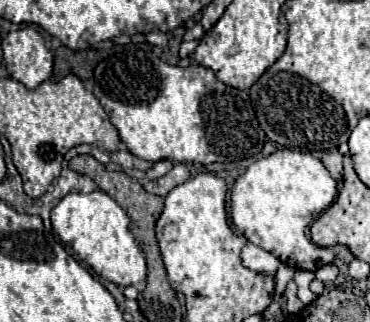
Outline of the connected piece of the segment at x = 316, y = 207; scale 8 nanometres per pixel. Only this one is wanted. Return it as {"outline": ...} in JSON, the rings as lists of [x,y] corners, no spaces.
{"outline":[[[288,148],[276,150],[274,154],[250,164],[248,170],[236,180],[236,184],[232,188],[232,204],[230,204],[232,222],[246,236],[246,240],[250,240],[252,244],[256,244],[262,250],[272,252],[286,266],[290,266],[294,270],[316,272],[334,260],[334,252],[332,252],[332,248],[316,246],[308,236],[308,228],[314,222],[314,218],[318,218],[326,208],[330,208],[336,194],[338,194],[336,180],[328,174],[324,164],[318,158],[314,158],[310,152],[288,150]]]}

